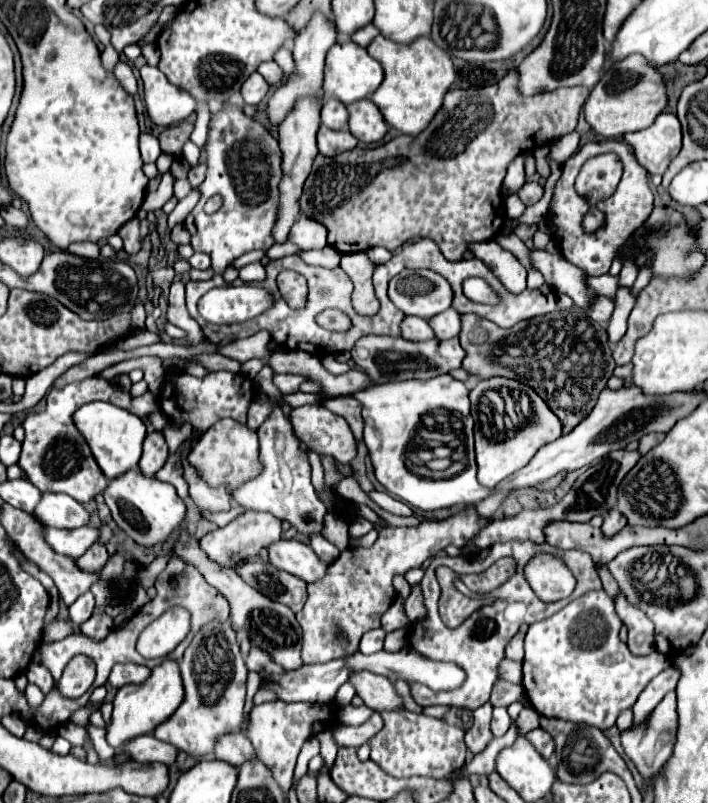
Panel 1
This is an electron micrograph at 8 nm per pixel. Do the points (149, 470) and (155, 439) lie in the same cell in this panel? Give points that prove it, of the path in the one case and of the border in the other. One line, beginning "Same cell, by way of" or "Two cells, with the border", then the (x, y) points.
Same cell, by way of (148, 442)

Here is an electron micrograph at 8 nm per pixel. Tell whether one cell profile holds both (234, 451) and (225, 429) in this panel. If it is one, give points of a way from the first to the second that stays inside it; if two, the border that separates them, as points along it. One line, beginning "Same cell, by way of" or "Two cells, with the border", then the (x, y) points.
Same cell, by way of (226, 447)

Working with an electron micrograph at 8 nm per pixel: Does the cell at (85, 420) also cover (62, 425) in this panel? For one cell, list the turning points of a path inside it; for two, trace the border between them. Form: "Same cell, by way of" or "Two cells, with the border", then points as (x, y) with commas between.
Two cells, with the border (94, 459), (86, 439), (83, 439), (82, 434), (75, 427), (73, 421), (74, 412), (78, 408), (95, 401), (110, 401), (112, 404), (123, 408)

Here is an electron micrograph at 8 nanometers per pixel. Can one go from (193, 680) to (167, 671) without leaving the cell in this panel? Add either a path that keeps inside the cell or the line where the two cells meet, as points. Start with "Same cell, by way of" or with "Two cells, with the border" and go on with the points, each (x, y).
Two cells, with the border (152, 734), (160, 724), (163, 724), (170, 716), (174, 715), (174, 712), (182, 704), (182, 700), (184, 700), (185, 690), (179, 671), (179, 661)

